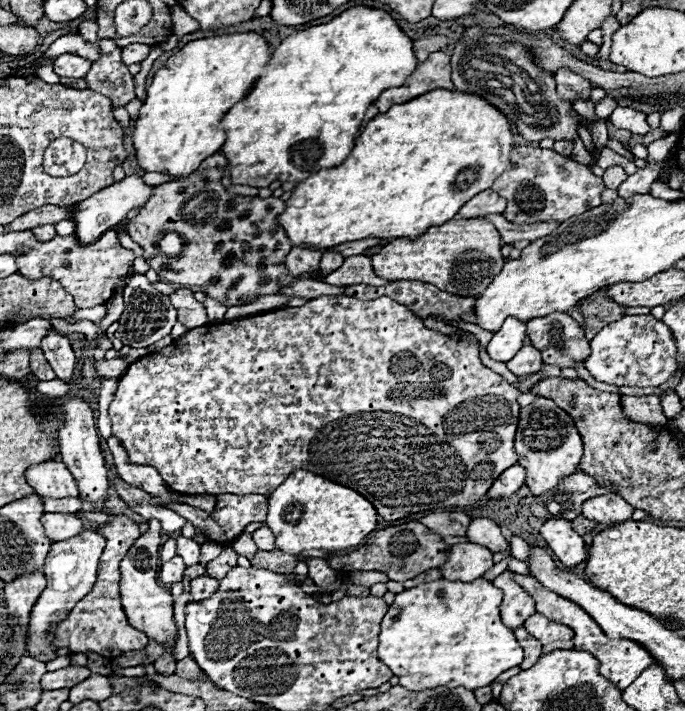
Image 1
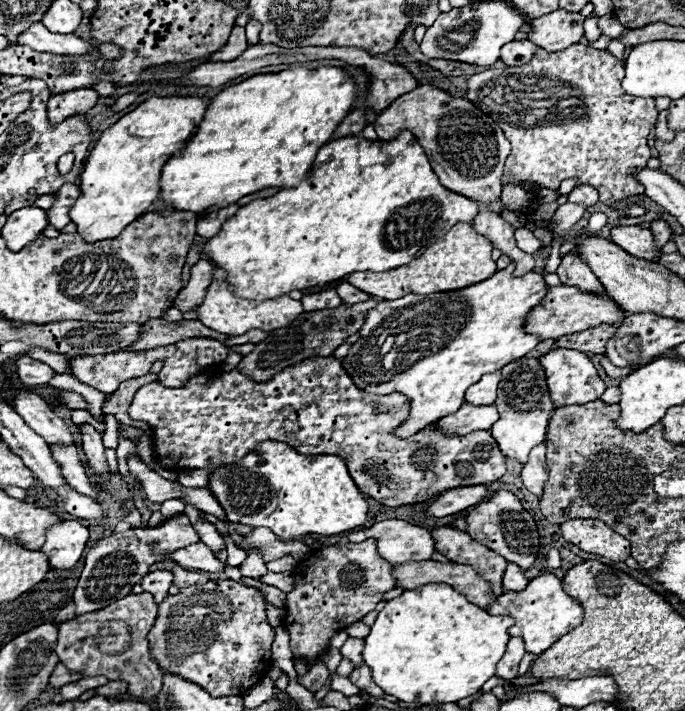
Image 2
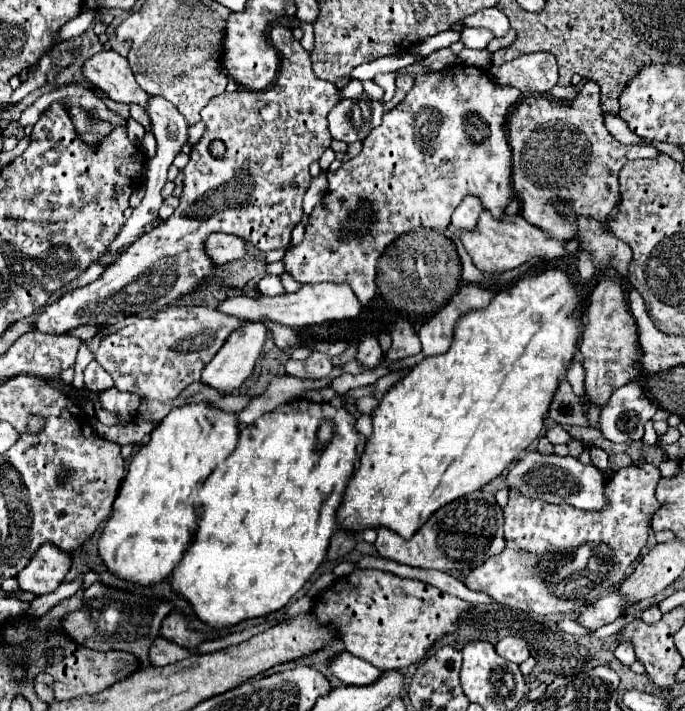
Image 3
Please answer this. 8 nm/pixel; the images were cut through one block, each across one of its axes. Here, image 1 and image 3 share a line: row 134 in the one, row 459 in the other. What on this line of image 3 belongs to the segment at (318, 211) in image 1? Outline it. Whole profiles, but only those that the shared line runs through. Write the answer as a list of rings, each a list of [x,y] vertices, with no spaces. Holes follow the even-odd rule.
[[[550,268],[546,272],[542,272],[540,276],[530,276],[530,278],[522,278],[518,282],[514,282],[512,286],[506,286],[502,288],[494,300],[490,302],[488,308],[482,308],[482,310],[472,310],[468,314],[464,314],[456,326],[456,332],[454,332],[454,342],[450,346],[448,352],[440,354],[440,356],[428,356],[424,358],[420,364],[416,364],[400,382],[396,382],[390,392],[384,394],[384,398],[380,400],[378,408],[370,414],[372,416],[372,436],[366,440],[366,446],[364,446],[364,452],[360,456],[360,466],[356,468],[356,472],[352,474],[348,486],[346,486],[346,492],[344,492],[344,498],[342,498],[342,504],[336,512],[336,522],[342,530],[348,530],[348,532],[354,532],[354,534],[362,534],[366,528],[390,528],[392,532],[400,534],[404,540],[412,538],[420,526],[436,512],[440,510],[444,504],[460,498],[460,496],[466,496],[474,490],[480,490],[482,486],[486,486],[490,480],[494,480],[496,476],[500,476],[504,472],[504,468],[514,462],[522,450],[526,450],[540,434],[542,430],[542,422],[544,422],[544,416],[550,408],[550,402],[552,402],[552,396],[558,388],[558,378],[566,374],[566,366],[570,364],[572,360],[572,354],[576,350],[576,344],[580,340],[580,318],[582,318],[582,300],[580,300],[580,292],[576,290],[576,286],[570,282],[570,278],[566,276],[566,272],[560,272],[558,268]]]

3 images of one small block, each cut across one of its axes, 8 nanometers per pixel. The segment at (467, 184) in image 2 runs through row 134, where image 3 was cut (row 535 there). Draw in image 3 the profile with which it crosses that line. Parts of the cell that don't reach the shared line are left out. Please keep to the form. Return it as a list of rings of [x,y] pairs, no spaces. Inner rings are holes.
[[[478,490],[434,512],[428,518],[428,522],[410,540],[400,538],[388,528],[378,528],[378,538],[374,546],[382,558],[388,558],[406,566],[462,574],[464,570],[482,566],[486,558],[492,558],[494,554],[500,554],[504,550],[506,540],[504,540],[502,508],[498,506],[494,494]]]

